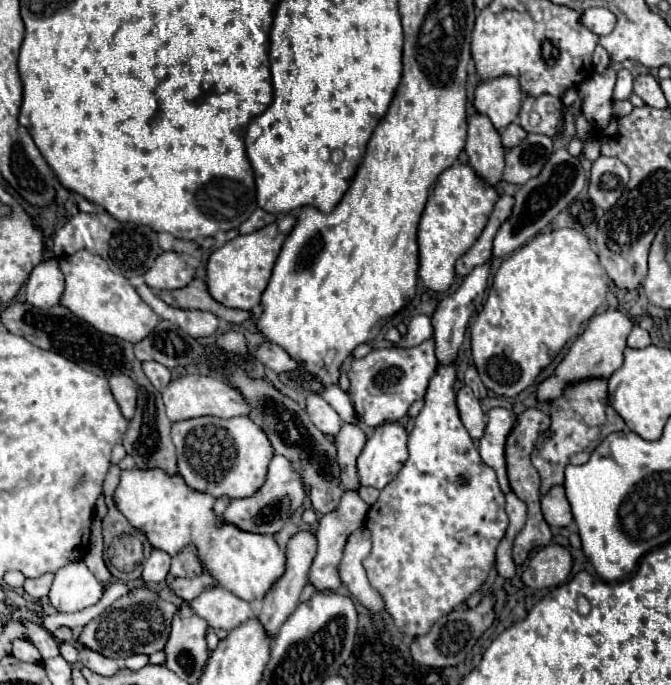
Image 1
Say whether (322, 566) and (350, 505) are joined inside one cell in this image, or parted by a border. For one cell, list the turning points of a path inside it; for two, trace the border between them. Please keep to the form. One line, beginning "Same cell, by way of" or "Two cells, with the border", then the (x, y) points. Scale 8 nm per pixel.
Same cell, by way of (328, 532)

